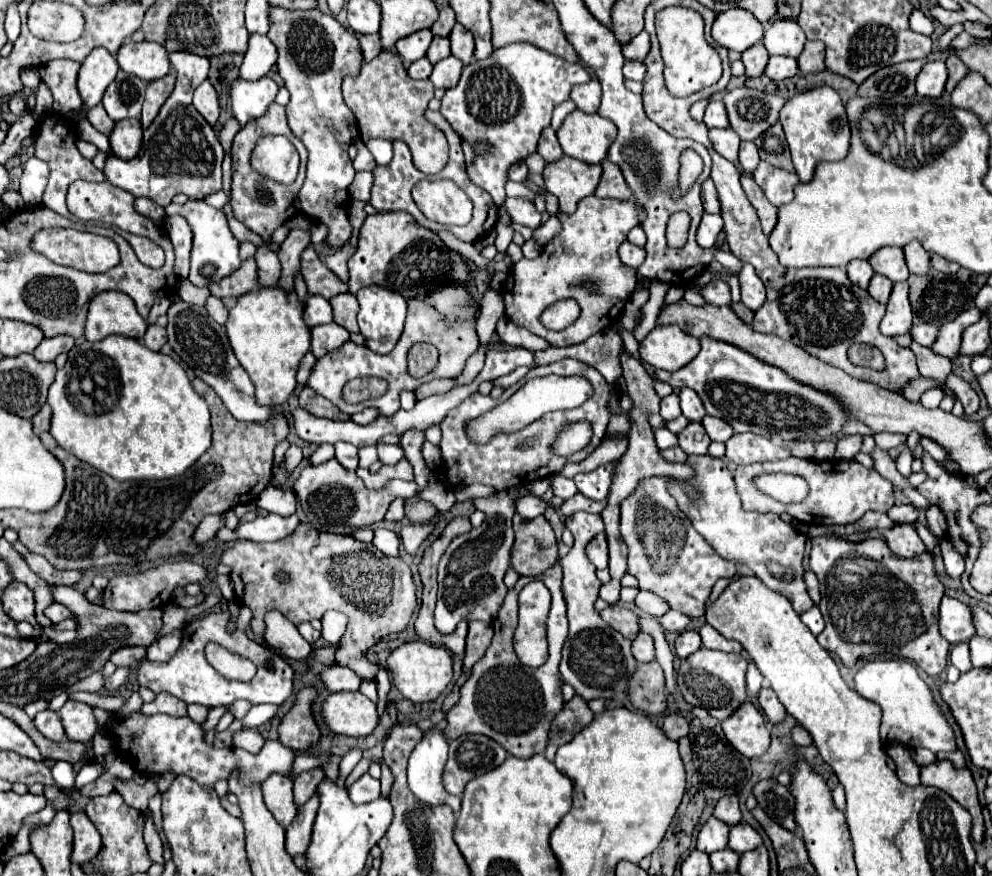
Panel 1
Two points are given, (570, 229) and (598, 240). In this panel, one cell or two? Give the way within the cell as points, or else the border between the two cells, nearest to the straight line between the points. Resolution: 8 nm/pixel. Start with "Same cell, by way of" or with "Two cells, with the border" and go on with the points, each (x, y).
Same cell, by way of (584, 241)

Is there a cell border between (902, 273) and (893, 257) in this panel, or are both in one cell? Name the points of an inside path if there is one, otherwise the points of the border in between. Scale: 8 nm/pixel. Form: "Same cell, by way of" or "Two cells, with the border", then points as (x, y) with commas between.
Same cell, by way of (900, 275)

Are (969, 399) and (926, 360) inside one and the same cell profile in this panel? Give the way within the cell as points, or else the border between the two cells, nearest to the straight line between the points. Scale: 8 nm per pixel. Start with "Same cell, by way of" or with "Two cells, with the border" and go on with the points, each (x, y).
Two cells, with the border (953, 373), (947, 378), (946, 385), (951, 390), (953, 390), (953, 392), (955, 392), (956, 399)

